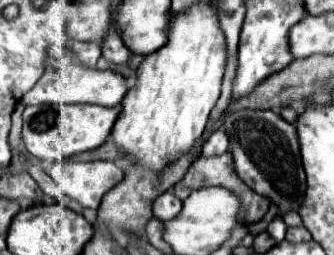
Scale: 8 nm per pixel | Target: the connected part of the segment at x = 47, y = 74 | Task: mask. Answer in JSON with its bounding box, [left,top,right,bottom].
[22,47,128,107]

